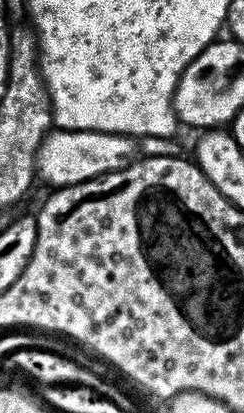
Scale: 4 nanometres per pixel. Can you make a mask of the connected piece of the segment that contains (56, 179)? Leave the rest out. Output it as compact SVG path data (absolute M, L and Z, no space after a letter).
M58 129L46 134L34 158L34 168L39 182L54 187L79 185L81 181L93 181L105 174L115 173L133 165L135 138L121 133Z

